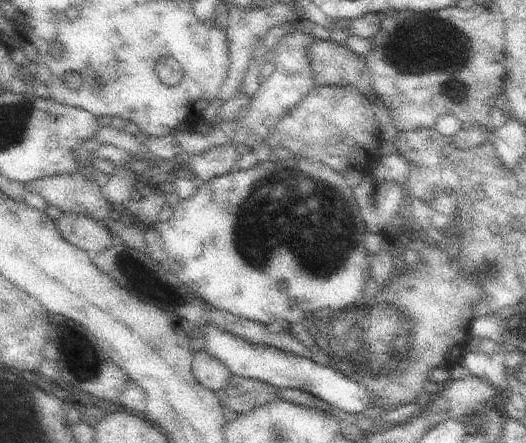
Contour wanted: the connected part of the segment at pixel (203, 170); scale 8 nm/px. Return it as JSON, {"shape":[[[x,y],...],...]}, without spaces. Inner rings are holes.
{"shape":[[[229,144],[229,146],[213,146],[199,156],[191,156],[187,162],[189,170],[193,172],[193,178],[197,182],[207,182],[217,176],[233,172],[237,168],[239,158],[241,154],[237,154],[235,148]]]}

